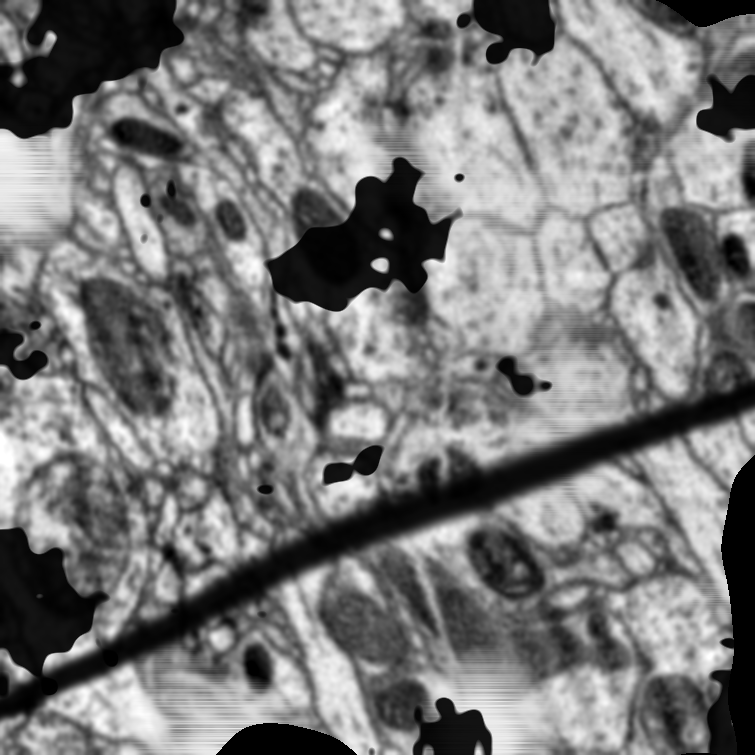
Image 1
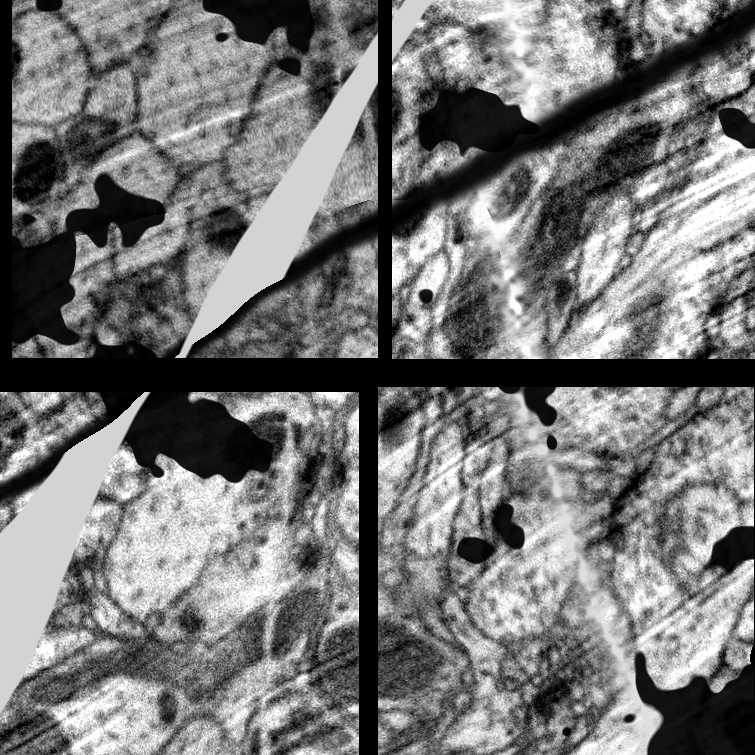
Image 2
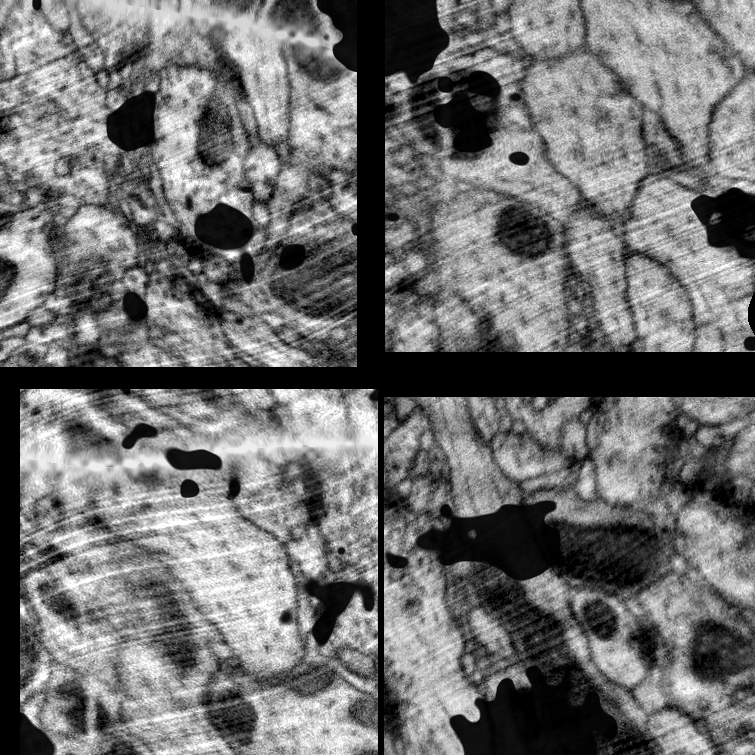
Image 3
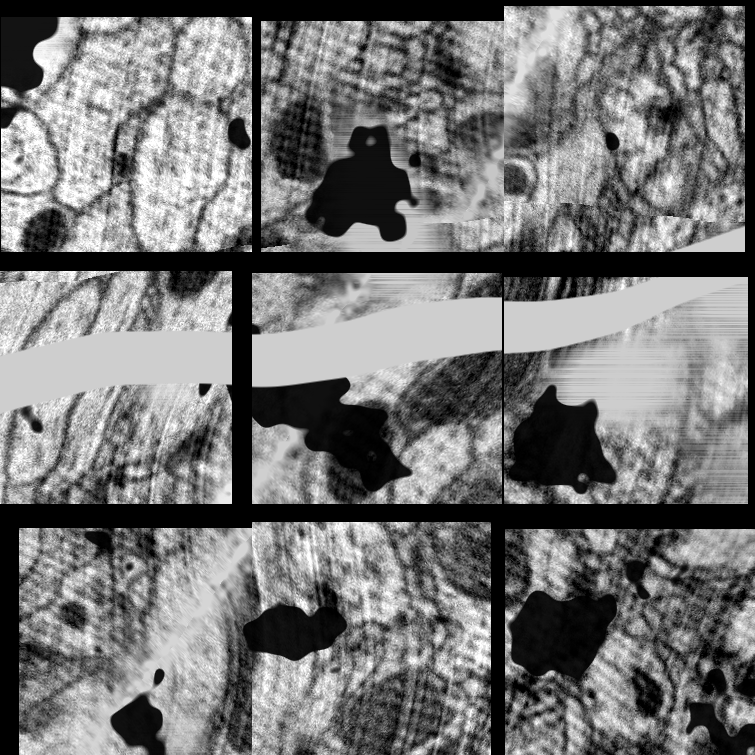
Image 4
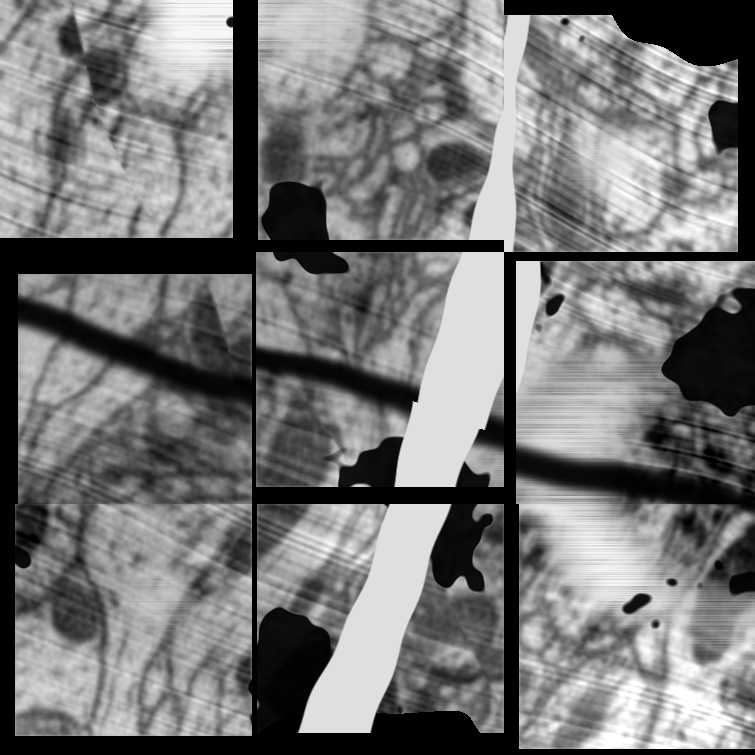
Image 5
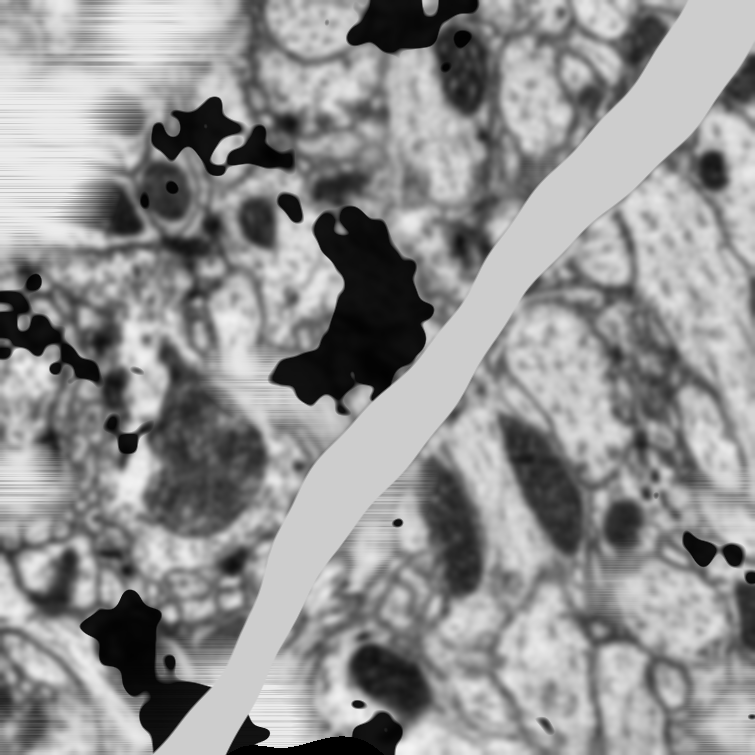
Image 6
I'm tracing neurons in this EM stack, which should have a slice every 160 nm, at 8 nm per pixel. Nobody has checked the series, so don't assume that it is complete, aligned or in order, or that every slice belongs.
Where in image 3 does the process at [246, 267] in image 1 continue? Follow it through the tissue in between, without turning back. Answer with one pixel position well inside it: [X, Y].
[624, 653]

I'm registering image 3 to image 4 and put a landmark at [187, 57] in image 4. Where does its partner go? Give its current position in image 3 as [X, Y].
[581, 32]

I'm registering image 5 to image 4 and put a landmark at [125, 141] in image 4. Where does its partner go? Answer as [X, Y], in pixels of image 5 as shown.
[70, 109]

